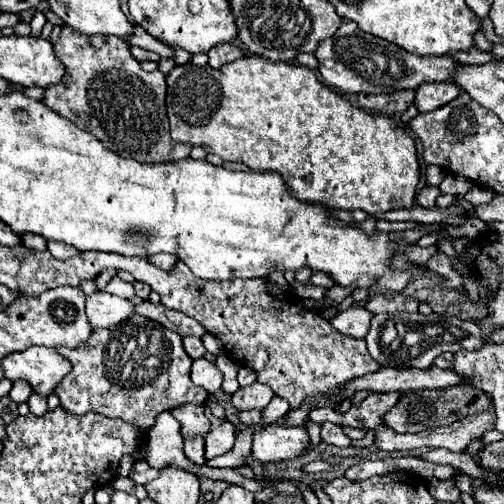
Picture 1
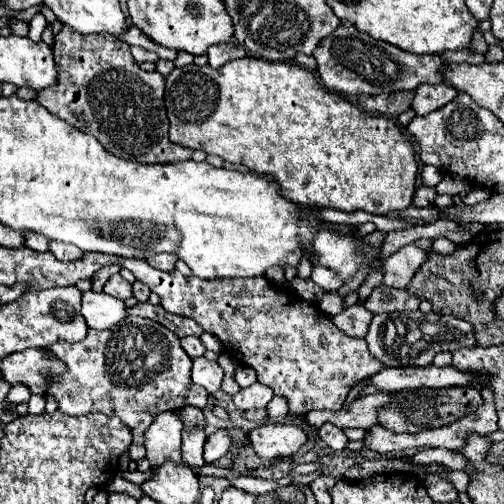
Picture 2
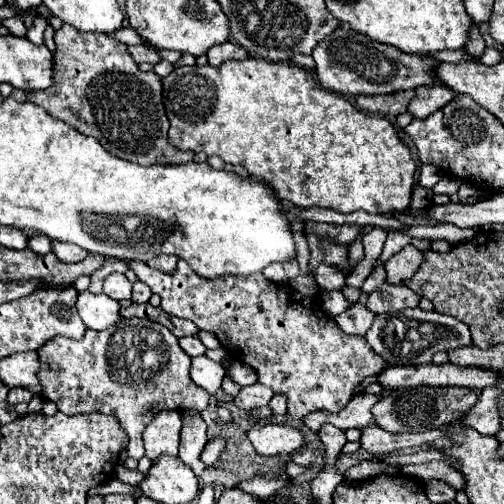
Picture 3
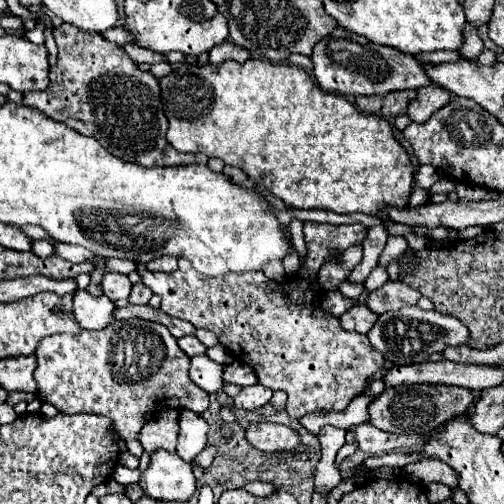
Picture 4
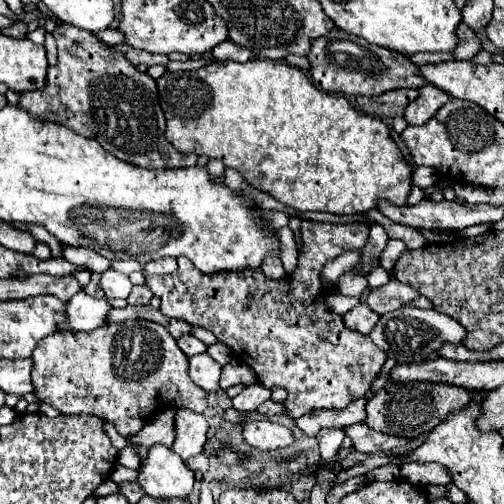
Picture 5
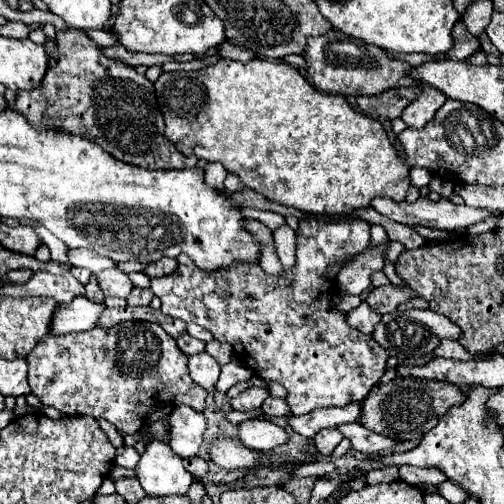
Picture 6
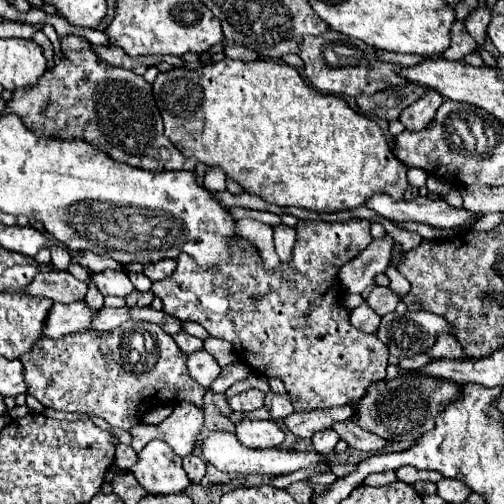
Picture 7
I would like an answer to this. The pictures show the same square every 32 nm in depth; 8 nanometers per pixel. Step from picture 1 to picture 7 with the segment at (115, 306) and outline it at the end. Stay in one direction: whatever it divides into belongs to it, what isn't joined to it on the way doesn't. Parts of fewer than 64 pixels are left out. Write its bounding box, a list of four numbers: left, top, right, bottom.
[44,300,98,338]

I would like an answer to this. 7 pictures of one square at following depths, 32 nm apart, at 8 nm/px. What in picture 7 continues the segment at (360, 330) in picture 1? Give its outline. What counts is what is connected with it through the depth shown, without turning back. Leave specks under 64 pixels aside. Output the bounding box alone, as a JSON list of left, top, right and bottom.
[350,302,380,334]

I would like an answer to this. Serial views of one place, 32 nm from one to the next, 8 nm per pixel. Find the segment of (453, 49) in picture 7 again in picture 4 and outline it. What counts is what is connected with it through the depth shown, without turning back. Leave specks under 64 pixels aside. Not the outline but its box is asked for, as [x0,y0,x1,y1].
[458,24,484,60]

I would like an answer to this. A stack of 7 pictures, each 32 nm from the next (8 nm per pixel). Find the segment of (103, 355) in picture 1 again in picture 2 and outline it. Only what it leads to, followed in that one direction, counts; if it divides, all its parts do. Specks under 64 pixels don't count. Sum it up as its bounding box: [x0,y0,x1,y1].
[48,316,210,462]

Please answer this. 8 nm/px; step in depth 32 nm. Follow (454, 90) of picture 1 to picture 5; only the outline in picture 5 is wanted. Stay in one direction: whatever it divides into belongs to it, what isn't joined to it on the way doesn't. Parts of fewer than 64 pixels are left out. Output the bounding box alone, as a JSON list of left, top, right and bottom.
[404,84,450,126]

